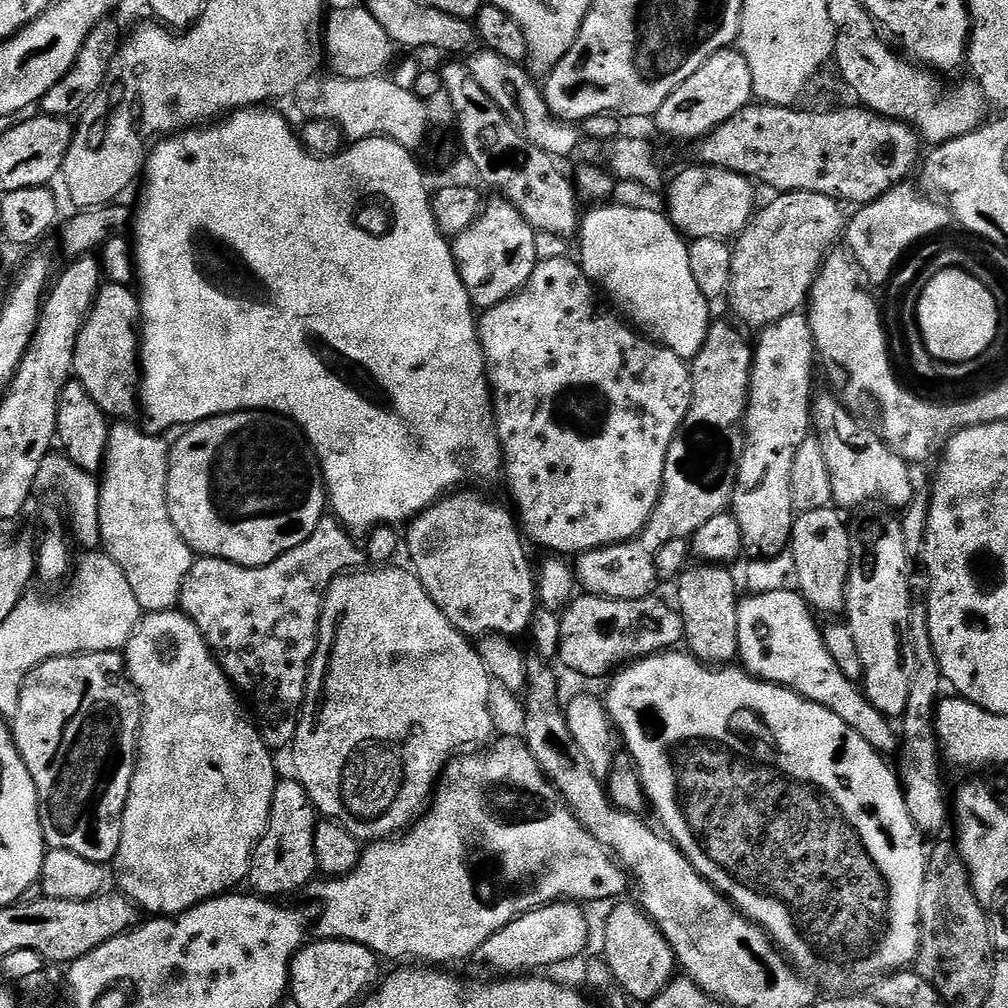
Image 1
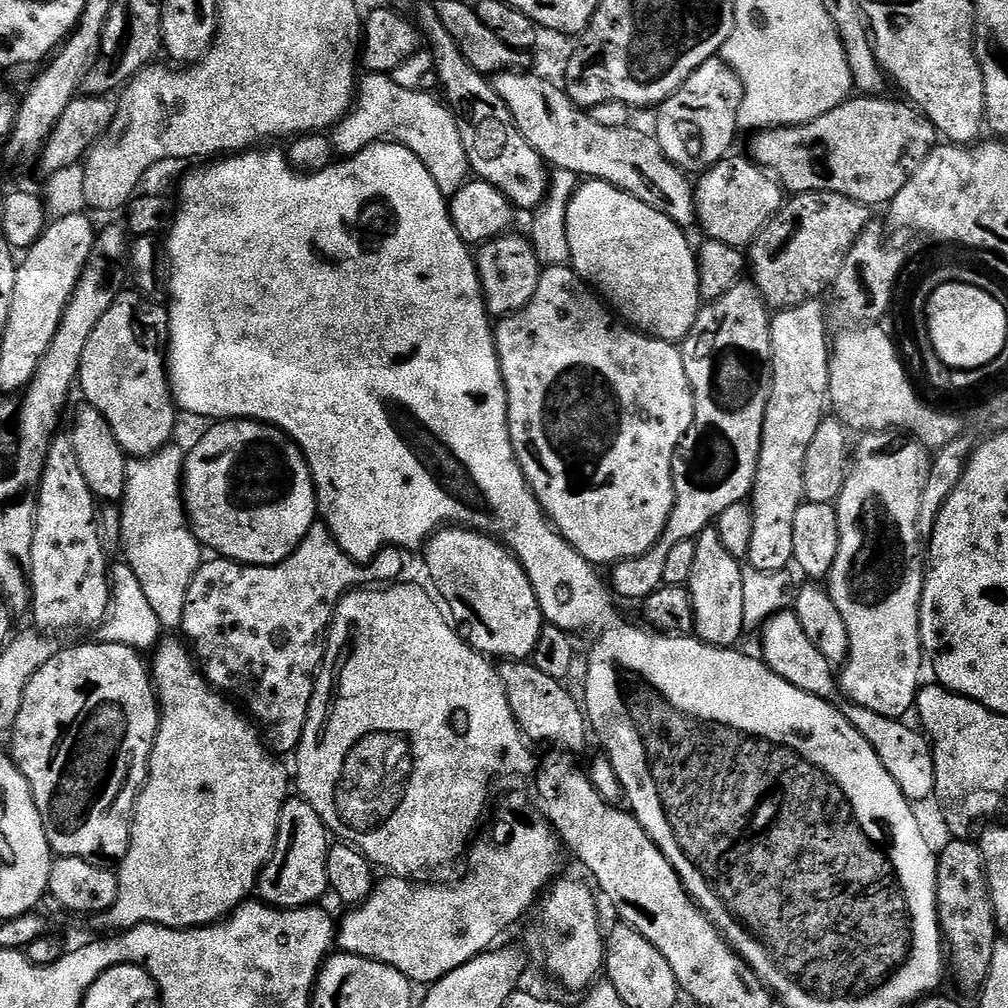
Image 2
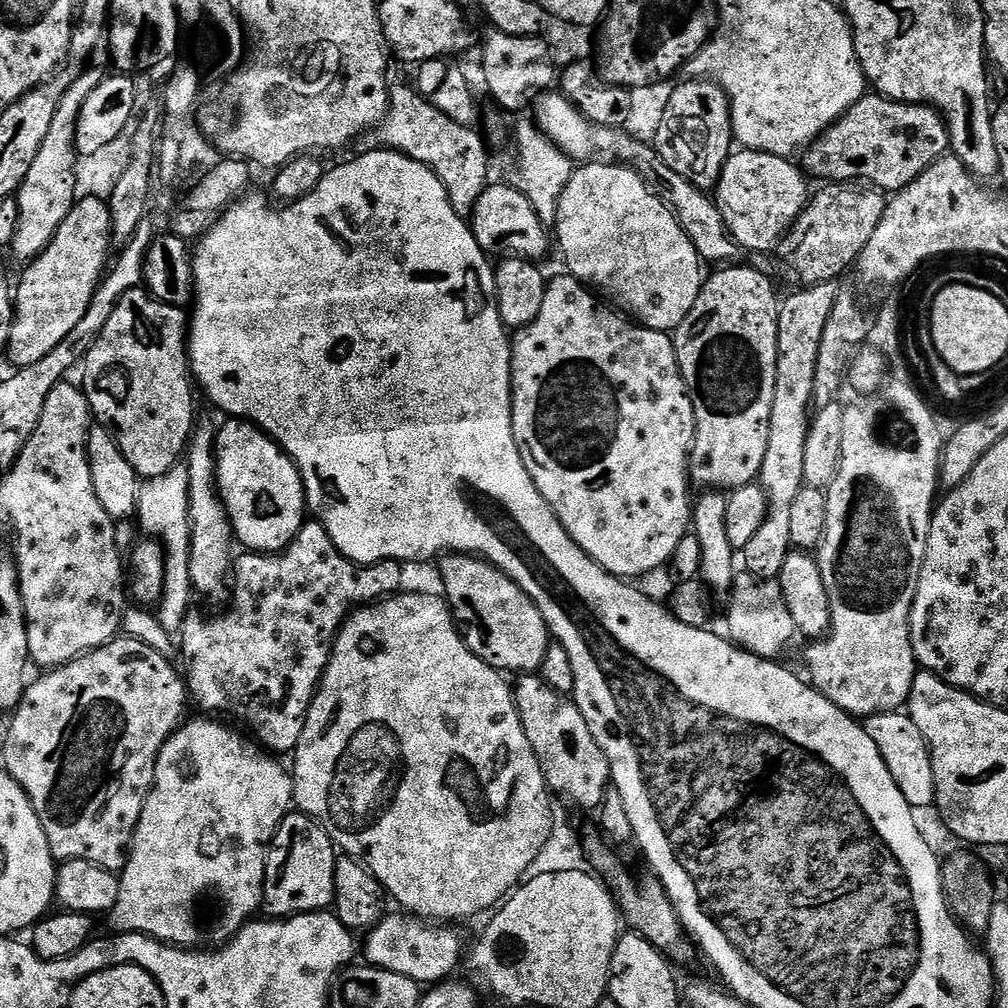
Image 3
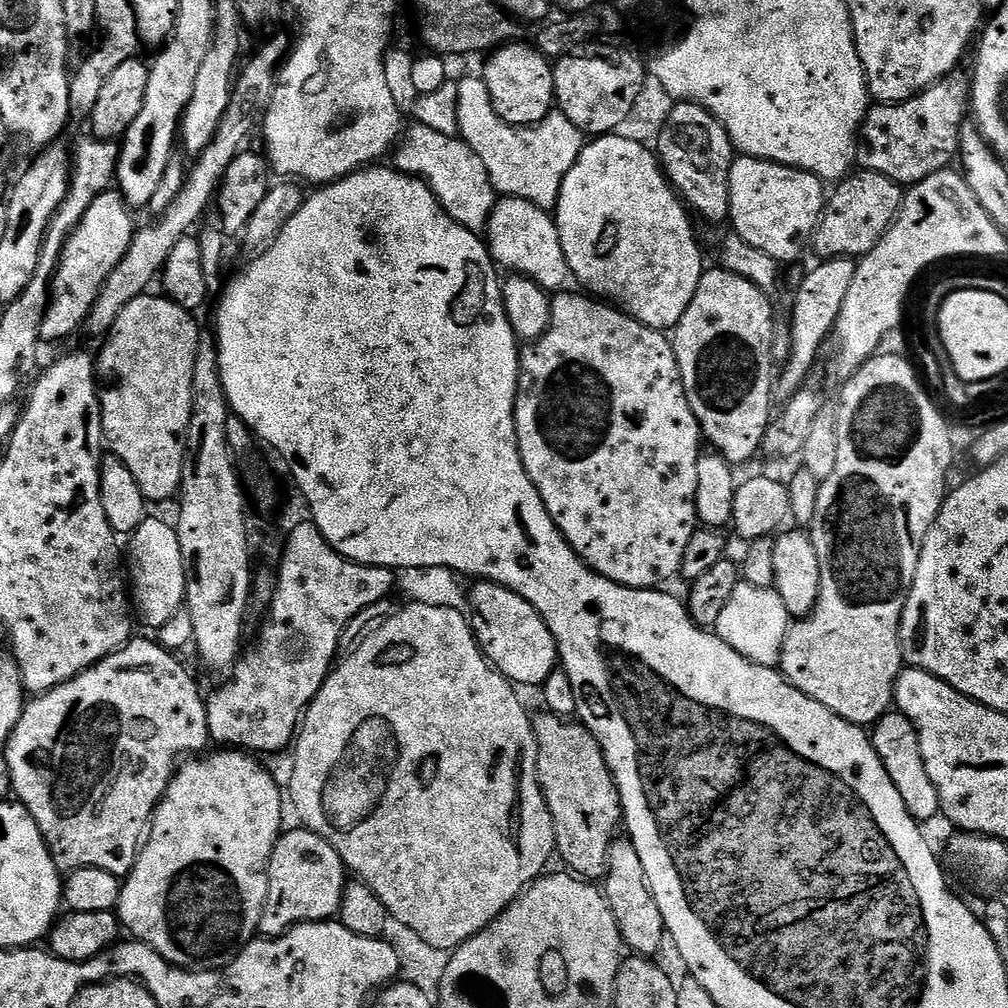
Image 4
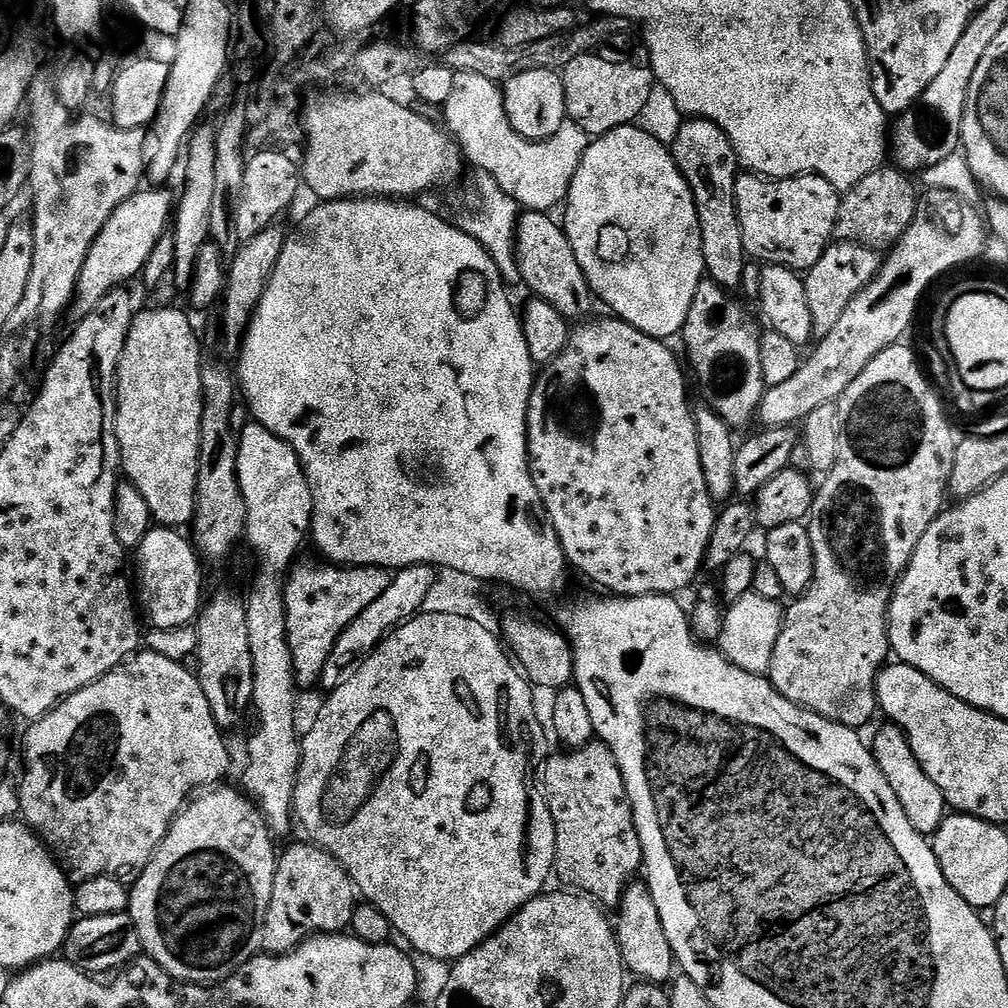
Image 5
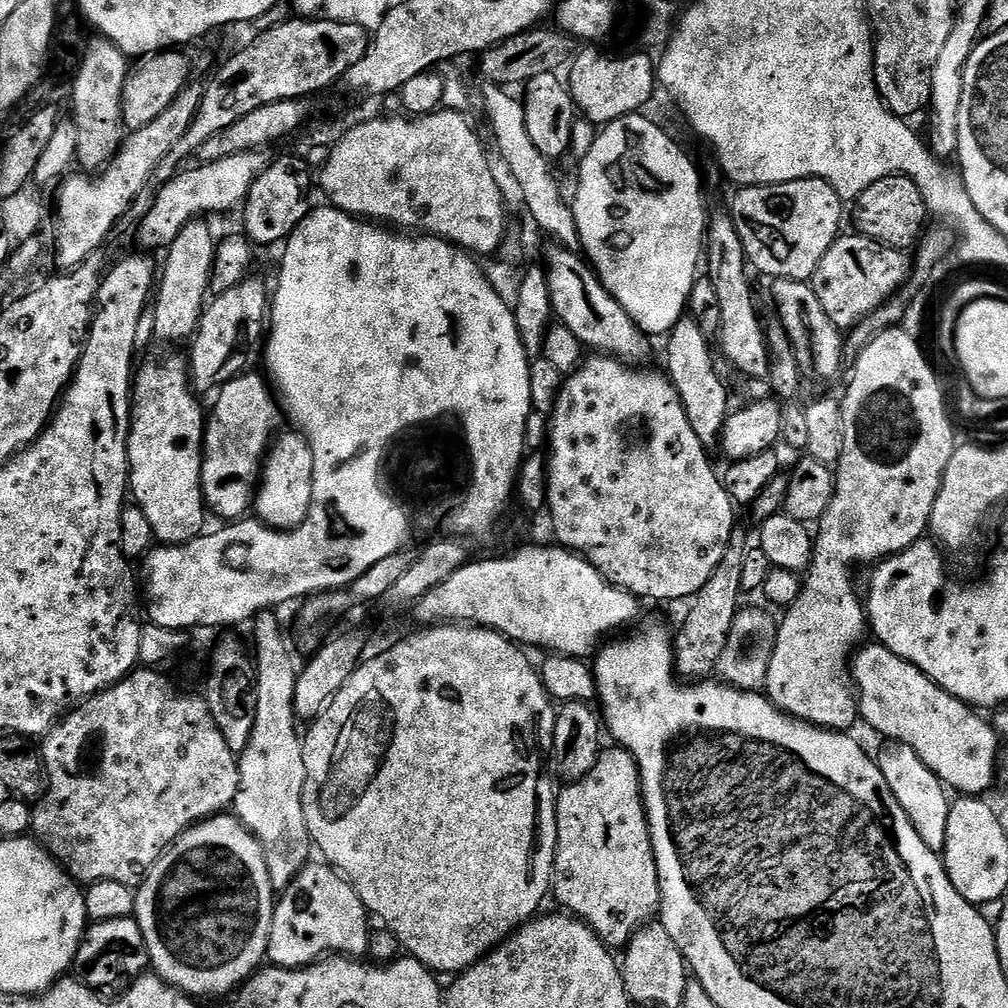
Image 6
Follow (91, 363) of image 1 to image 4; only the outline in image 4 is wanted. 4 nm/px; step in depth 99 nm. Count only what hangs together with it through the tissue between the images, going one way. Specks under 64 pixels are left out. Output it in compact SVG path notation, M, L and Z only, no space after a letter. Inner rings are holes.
M145 294L134 298L132 302L123 307L122 312L118 315L117 321L109 329L106 339L103 341L104 349L101 350L100 356L95 357L96 362L96 383L100 394L100 409L102 410L102 426L104 427L104 439L111 455L117 456L122 462L126 462L126 467L130 469L130 474L134 474L134 479L138 481L138 486L142 486L144 499L149 502L155 500L168 500L177 495L182 482L184 473L184 461L186 459L186 445L188 443L188 427L192 417L192 403L194 402L194 358L198 350L198 342L202 331L201 325L196 325L197 317L188 312L182 306L178 306L174 301L168 299L163 294Z

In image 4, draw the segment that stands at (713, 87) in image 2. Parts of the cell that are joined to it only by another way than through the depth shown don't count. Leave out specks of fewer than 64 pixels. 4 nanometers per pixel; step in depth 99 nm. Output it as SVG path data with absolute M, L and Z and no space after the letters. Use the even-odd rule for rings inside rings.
M677 103L658 139L658 159L673 188L697 217L720 224L729 219L732 140L715 116L697 104Z

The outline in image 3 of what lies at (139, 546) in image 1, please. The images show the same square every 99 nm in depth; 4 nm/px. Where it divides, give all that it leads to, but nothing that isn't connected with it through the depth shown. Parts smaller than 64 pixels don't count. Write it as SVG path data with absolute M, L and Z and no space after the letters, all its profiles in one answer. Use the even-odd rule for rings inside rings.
M176 463L169 472L162 474L153 480L144 480L140 485L138 494L138 506L136 507L135 519L140 520L140 528L145 537L157 541L164 549L164 592L160 595L160 602L155 609L156 617L162 622L162 626L168 632L179 634L182 630L182 622L188 611L194 607L194 589L190 578L190 542L192 541L192 523L188 514L188 470L183 463Z

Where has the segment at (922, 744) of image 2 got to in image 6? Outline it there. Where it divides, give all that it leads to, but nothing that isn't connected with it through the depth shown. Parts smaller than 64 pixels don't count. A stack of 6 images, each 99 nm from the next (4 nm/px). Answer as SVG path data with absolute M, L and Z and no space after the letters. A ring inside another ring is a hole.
M897 740L884 742L875 762L882 770L882 778L886 778L886 786L890 786L894 798L898 798L898 806L902 806L914 830L918 830L918 838L922 838L932 852L943 853L950 807L950 796L945 785L928 769L926 762L922 762L922 758L910 750L910 746Z

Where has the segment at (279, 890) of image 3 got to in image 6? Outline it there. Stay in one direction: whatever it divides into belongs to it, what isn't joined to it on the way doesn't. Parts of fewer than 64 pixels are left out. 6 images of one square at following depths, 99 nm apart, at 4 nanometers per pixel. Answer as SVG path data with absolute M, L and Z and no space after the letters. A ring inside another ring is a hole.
M319 863L305 864L276 900L267 954L275 967L305 968L329 954L360 958L368 951L370 913L362 898L335 868Z

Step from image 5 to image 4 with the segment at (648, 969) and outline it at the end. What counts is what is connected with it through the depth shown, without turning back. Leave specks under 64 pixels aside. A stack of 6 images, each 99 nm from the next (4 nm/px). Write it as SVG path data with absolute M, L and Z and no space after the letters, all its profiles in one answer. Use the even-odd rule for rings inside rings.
M617 835L612 841L608 851L608 871L602 877L602 891L618 922L623 947L637 956L655 957L655 952L666 944L662 910L658 910L658 902L654 902L642 858L638 858L638 850L634 850L634 842L627 835Z

